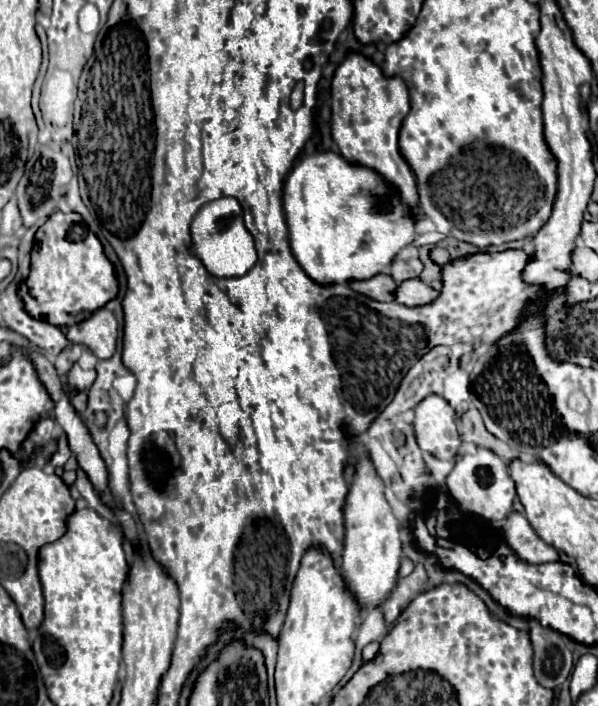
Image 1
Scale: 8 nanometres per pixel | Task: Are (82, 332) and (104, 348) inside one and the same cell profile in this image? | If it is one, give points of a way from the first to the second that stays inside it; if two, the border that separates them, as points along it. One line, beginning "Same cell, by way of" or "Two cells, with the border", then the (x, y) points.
Same cell, by way of (93, 338)

